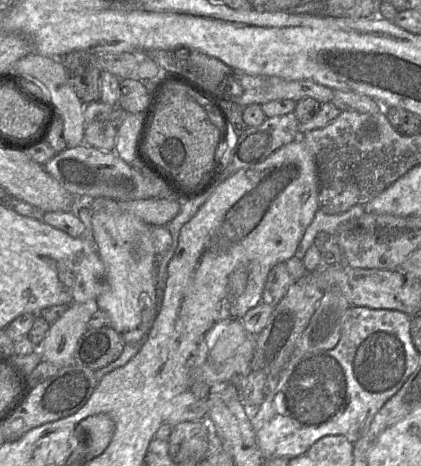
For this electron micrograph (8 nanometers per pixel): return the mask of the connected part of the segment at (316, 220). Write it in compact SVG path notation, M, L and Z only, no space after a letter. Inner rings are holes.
M355 205L348 211L335 215L328 215L318 210L307 227L294 256L302 260L307 250L314 244L315 237L319 232L323 231L335 236L341 225L352 218L361 216L363 213L363 205Z

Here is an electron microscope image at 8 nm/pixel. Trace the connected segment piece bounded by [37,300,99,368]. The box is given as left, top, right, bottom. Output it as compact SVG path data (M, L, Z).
M95 300L68 306L66 312L50 325L40 348L42 360L62 368L74 362L77 343L87 330L91 316L98 310Z

